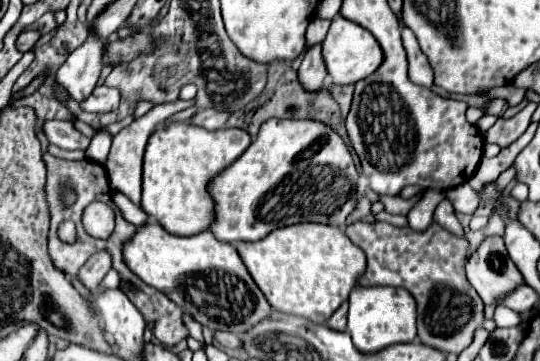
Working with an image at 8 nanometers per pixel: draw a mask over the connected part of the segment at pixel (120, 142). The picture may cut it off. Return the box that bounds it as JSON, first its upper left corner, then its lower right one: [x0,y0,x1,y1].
[105,99,195,205]

